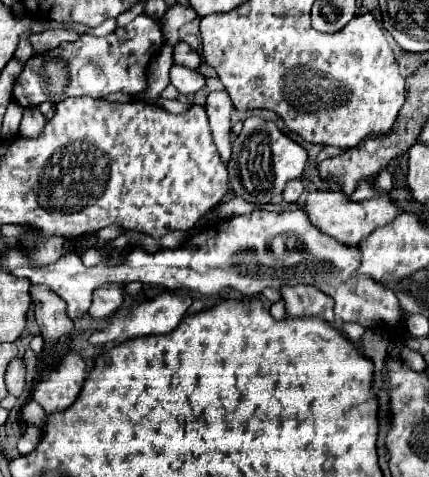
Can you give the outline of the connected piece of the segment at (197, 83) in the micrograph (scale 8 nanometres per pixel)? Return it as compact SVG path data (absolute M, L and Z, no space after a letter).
M176 64L170 70L170 82L180 94L196 94L206 88L206 78L198 70L190 70Z

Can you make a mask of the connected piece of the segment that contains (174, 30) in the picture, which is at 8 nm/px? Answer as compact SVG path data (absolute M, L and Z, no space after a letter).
M172 4L166 14L162 16L162 30L164 30L164 36L166 36L166 42L168 44L176 44L180 38L178 38L178 28L186 22L190 22L192 18L196 16L196 12L192 8L186 8L182 4Z

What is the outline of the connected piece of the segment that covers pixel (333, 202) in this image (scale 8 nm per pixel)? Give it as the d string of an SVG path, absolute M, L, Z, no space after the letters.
M312 192L306 198L306 214L314 226L320 230L326 230L328 236L336 238L338 242L344 242L348 246L356 246L362 242L362 238L368 236L376 226L384 226L392 222L398 216L398 206L388 196L376 196L372 200L354 202L344 192Z

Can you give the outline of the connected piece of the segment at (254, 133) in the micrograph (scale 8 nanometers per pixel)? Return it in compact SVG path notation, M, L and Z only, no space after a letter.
M260 116L244 120L244 128L232 144L232 158L228 162L230 186L236 196L252 204L268 204L272 196L280 194L292 178L300 178L306 164L306 150L278 130L274 122L266 122Z

